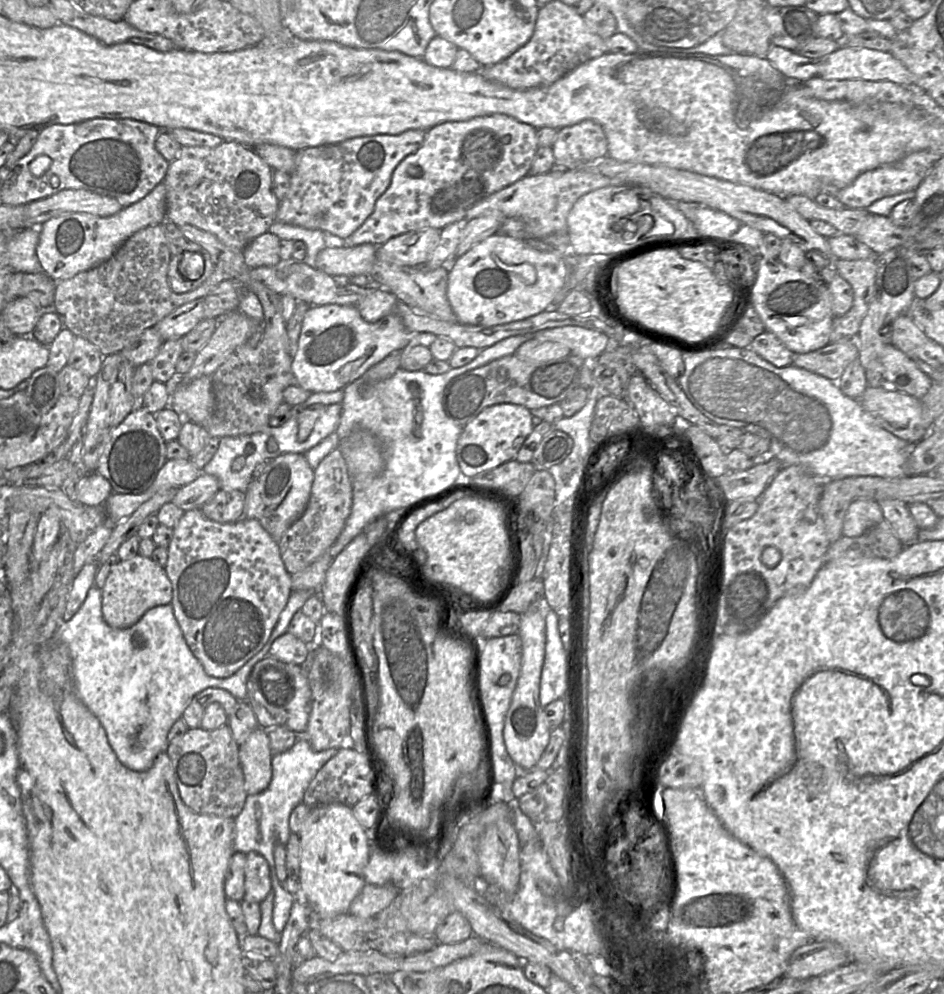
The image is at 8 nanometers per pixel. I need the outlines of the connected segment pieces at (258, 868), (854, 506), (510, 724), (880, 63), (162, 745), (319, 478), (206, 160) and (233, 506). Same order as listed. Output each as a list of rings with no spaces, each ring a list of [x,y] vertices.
[[[256,851],[246,854],[244,888],[243,899],[258,903],[272,890],[268,862]]]
[[[853,500],[845,514],[842,534],[847,537],[861,536],[882,520],[884,520],[884,515],[877,501]]]
[[[545,597],[538,598],[520,616],[518,634],[522,641],[521,668],[503,729],[506,750],[520,770],[530,769],[539,761],[550,738],[551,729],[539,700],[540,676],[545,656],[546,616],[549,610]]]
[[[772,45],[766,54],[767,60],[790,82],[804,82],[814,77],[825,80],[862,79],[869,81],[891,81],[899,85],[914,84],[913,74],[890,52],[864,47],[842,46],[838,50],[819,58],[808,58],[789,49]]]
[[[92,586],[85,601],[74,616],[58,626],[54,638],[63,643],[72,660],[74,689],[77,696],[97,717],[108,741],[119,761],[134,771],[146,771],[154,763],[156,757],[166,752],[168,732],[175,721],[182,719],[182,714],[193,697],[206,688],[217,687],[228,691],[239,701],[247,699],[247,680],[255,664],[265,658],[274,643],[287,632],[288,626],[296,612],[315,591],[292,591],[288,602],[263,648],[248,660],[237,672],[227,678],[216,678],[208,675],[201,662],[188,647],[179,624],[174,616],[171,603],[149,609],[132,627],[115,629],[110,627],[102,615],[102,592]]]
[[[335,448],[314,469],[311,495],[305,512],[279,541],[281,558],[291,575],[306,569],[336,542],[350,516],[352,499],[351,477],[340,450]]]
[[[223,141],[214,148],[208,147],[181,147],[176,159],[169,164],[164,184],[166,187],[167,221],[172,222],[179,228],[183,225],[192,225],[200,230],[209,232],[229,248],[243,250],[252,240],[268,232],[269,227],[276,220],[276,213],[279,206],[278,199],[271,191],[273,170],[262,160],[253,148],[247,147],[236,141]]]
[[[220,489],[200,509],[212,521],[234,523],[243,518],[245,499],[246,492]]]

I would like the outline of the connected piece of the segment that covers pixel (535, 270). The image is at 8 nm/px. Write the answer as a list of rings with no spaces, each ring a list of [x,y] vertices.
[[[500,232],[476,244],[449,264],[447,298],[458,322],[473,326],[496,326],[524,320],[549,309],[567,283],[567,252],[569,251],[540,251],[532,248],[521,237],[512,237]]]

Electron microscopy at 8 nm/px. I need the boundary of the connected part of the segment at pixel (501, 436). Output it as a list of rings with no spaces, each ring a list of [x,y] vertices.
[[[500,403],[484,408],[464,425],[456,447],[462,478],[473,477],[515,459],[525,439],[533,431],[532,417],[530,410],[524,406]]]

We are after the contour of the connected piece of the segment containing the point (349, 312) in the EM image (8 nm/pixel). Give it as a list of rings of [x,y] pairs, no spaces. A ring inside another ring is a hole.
[[[310,305],[303,319],[296,352],[292,359],[292,372],[297,385],[311,393],[333,392],[362,377],[372,366],[395,350],[403,350],[417,341],[397,314],[389,314],[377,322],[365,321],[356,307],[350,305]]]

